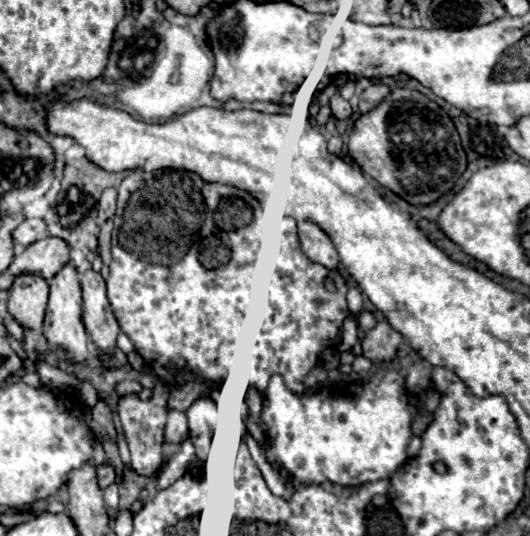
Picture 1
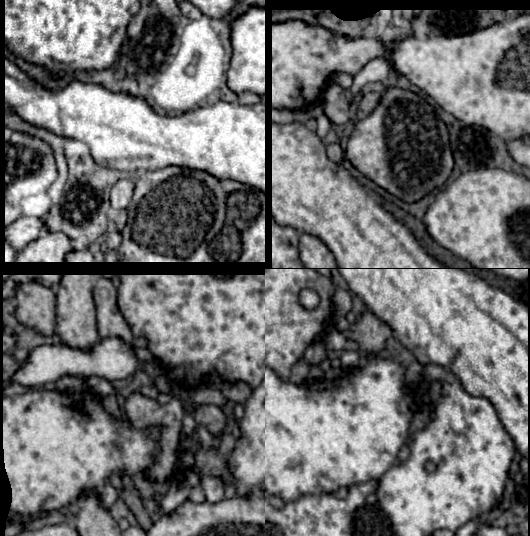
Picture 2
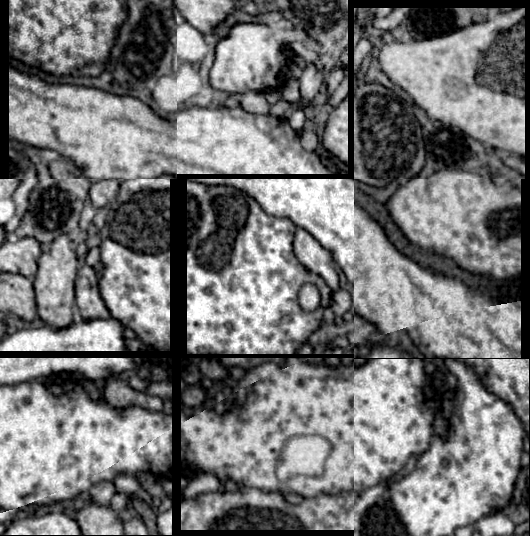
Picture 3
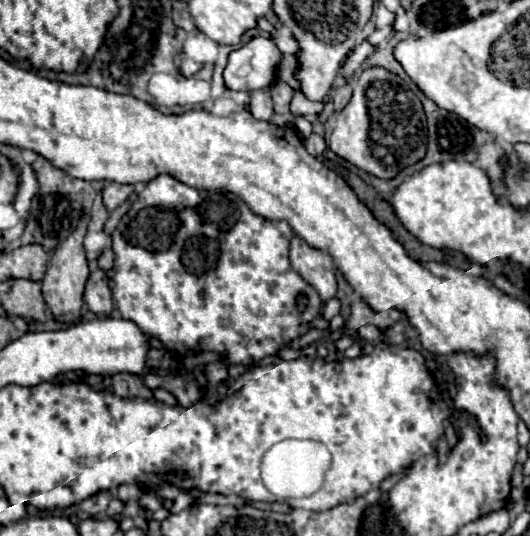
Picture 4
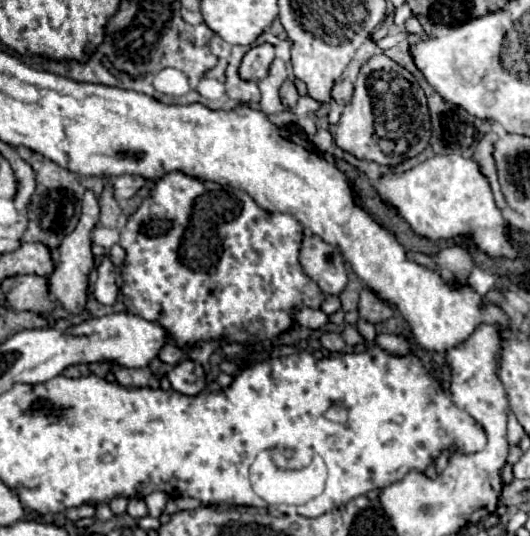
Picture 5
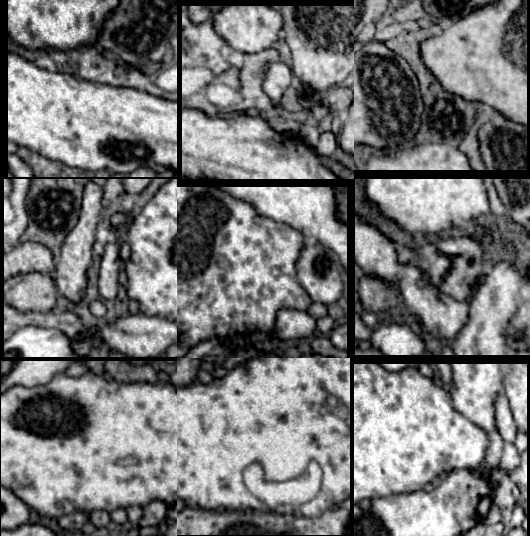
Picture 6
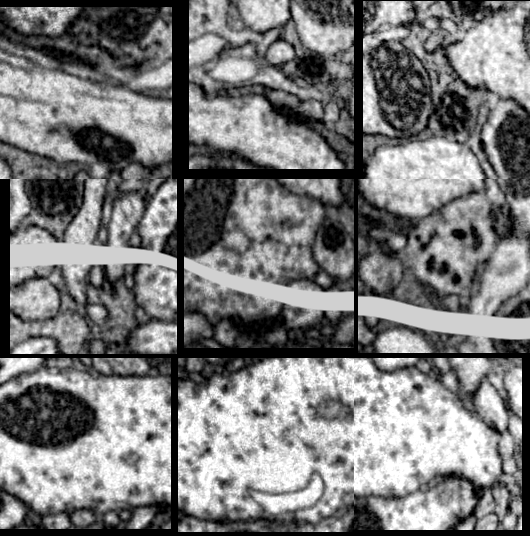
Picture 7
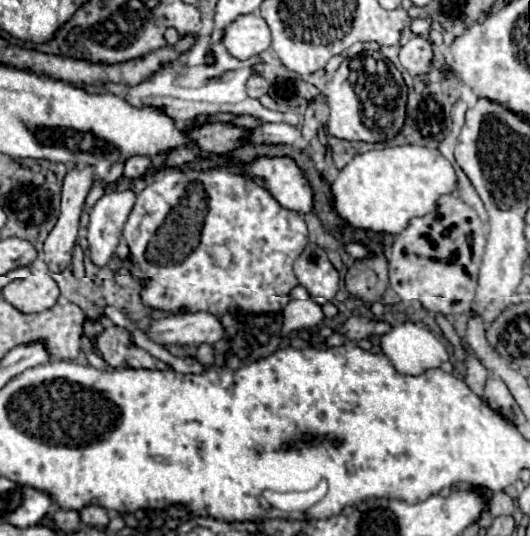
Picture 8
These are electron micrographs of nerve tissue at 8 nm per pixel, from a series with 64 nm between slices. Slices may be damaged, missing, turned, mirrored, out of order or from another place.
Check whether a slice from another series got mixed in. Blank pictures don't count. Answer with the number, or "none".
none

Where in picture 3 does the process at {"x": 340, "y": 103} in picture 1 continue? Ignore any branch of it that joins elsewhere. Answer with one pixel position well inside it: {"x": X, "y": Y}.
{"x": 312, "y": 79}

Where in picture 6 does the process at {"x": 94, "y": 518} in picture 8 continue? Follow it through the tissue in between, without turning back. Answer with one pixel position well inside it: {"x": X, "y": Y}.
{"x": 101, "y": 519}

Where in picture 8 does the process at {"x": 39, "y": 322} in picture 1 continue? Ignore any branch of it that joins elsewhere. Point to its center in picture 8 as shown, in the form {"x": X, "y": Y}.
{"x": 36, "y": 292}

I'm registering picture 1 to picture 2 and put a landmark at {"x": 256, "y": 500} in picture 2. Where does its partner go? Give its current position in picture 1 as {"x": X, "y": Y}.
{"x": 264, "y": 496}

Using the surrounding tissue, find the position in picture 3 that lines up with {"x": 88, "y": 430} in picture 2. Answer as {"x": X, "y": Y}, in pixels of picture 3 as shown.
{"x": 70, "y": 425}

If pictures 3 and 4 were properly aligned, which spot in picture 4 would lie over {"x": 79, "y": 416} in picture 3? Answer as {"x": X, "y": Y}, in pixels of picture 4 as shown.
{"x": 88, "y": 417}

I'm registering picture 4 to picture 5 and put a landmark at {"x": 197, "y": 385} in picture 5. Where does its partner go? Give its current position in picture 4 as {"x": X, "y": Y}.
{"x": 190, "y": 388}

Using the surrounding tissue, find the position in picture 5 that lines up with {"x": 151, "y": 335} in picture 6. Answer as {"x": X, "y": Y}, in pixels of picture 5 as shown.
{"x": 148, "y": 335}

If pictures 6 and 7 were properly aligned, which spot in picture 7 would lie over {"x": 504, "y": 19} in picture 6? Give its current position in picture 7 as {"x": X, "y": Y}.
{"x": 518, "y": 19}

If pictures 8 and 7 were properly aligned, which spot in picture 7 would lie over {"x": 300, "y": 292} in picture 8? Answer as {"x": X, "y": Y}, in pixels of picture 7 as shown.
{"x": 316, "y": 274}

